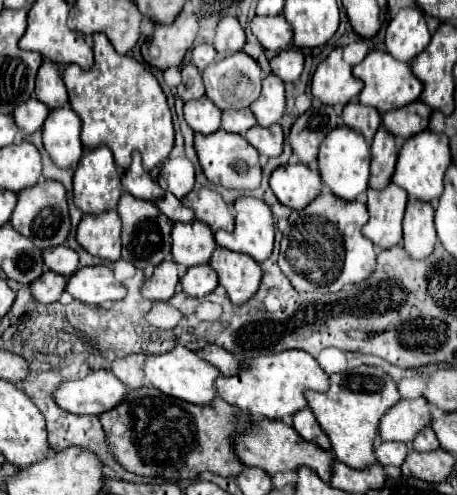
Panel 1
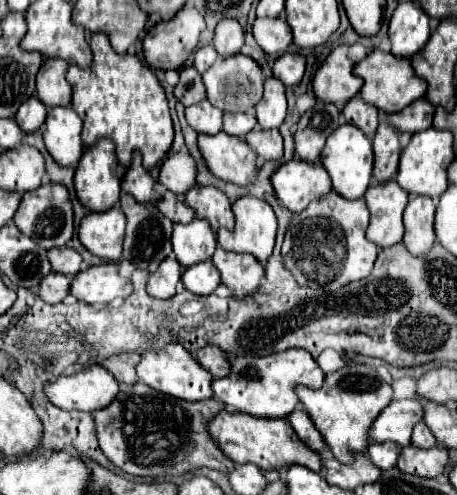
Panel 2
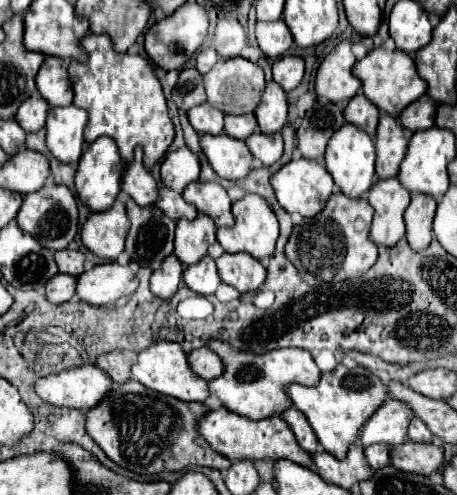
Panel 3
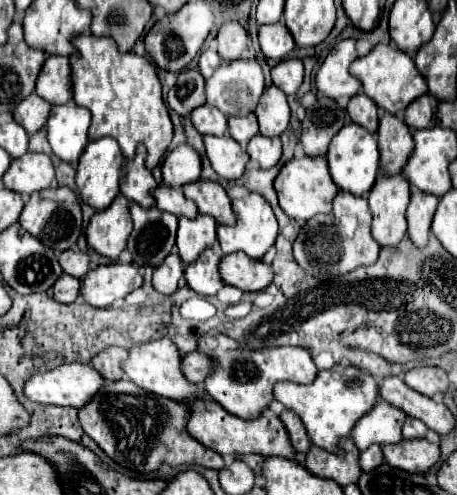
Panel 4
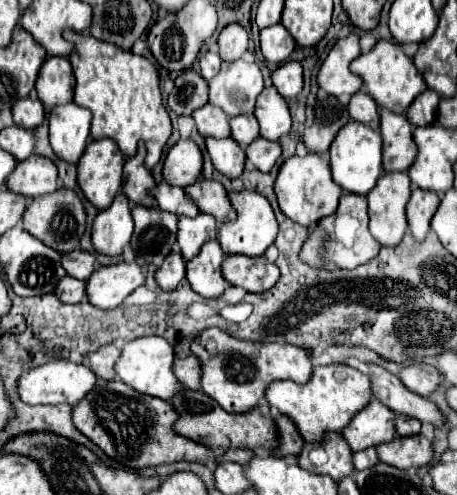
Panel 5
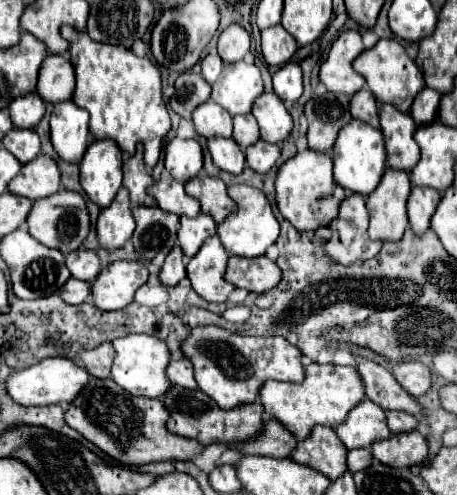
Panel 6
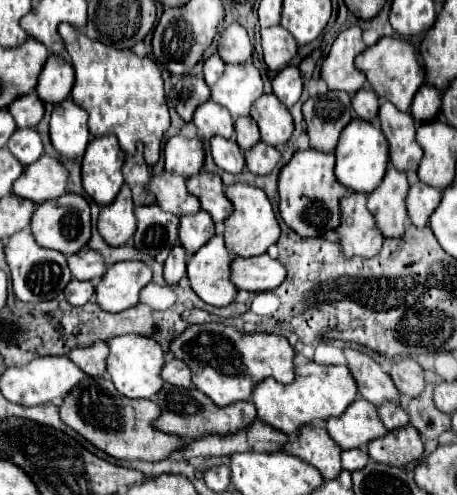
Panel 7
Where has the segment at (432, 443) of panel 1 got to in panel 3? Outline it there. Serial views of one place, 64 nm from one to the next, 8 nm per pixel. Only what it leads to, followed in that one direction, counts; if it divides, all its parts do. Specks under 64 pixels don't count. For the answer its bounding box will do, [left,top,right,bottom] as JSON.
[408,418,432,442]

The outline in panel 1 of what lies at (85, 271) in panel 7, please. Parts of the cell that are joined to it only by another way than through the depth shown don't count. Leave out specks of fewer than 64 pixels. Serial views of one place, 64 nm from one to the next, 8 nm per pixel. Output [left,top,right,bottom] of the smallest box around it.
[42,246,78,276]

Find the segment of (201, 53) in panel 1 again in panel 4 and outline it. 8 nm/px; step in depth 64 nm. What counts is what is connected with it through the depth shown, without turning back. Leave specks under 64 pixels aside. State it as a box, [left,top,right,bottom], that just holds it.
[198,50,220,78]

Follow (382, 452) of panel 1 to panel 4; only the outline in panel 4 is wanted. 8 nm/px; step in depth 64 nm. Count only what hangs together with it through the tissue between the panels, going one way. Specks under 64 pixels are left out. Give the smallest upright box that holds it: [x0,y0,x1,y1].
[360,446,384,472]

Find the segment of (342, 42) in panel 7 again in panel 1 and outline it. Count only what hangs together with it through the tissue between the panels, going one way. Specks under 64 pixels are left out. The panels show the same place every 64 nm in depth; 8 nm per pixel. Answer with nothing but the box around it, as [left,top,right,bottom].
[312,48,362,104]

